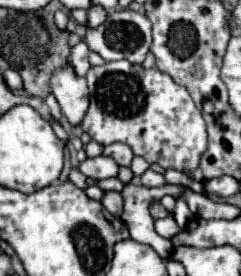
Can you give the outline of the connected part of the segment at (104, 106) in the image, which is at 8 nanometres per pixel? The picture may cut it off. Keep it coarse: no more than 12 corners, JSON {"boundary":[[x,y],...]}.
{"boundary":[[128,61],[90,67],[80,125],[188,173],[206,123],[184,87]]}

